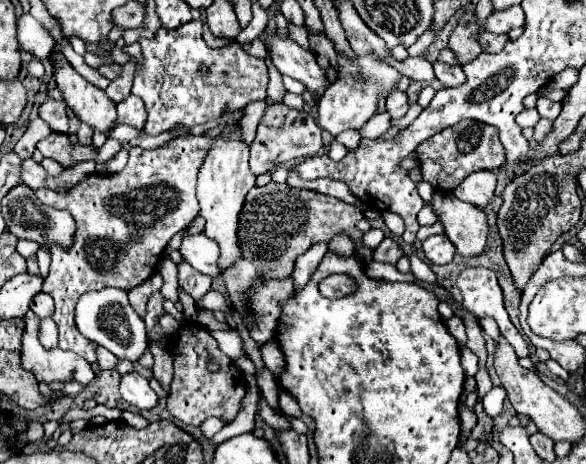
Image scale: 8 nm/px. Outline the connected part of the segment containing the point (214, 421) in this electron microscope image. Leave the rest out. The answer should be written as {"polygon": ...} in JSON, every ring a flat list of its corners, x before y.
{"polygon":[[210,417,208,420,204,420,204,422,202,422,202,426,200,426,200,428,202,428,202,432,204,432,206,436,214,436,214,434,219,432,225,425,226,423,222,419]]}

